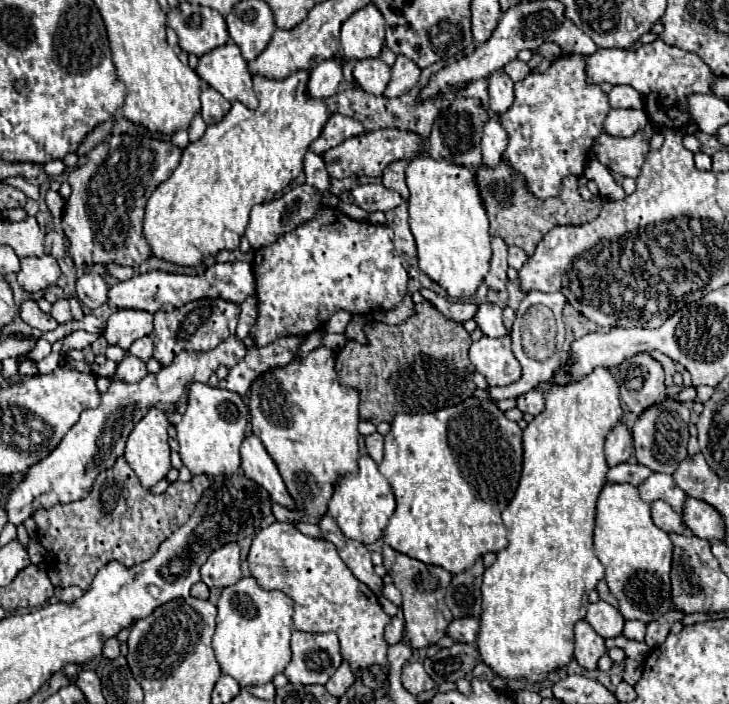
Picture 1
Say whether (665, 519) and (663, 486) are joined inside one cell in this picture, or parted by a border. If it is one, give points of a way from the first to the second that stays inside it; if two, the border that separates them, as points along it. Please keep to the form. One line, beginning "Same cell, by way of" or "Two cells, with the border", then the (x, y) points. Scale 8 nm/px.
Two cells, with the border (650, 504), (654, 501), (662, 500), (665, 501), (668, 505), (670, 505), (670, 507), (672, 507), (672, 509), (674, 509), (676, 513), (681, 514)

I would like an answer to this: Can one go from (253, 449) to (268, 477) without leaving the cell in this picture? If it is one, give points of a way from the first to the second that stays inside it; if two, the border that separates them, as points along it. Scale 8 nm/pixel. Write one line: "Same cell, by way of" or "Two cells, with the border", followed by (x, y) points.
Same cell, by way of (261, 462)

